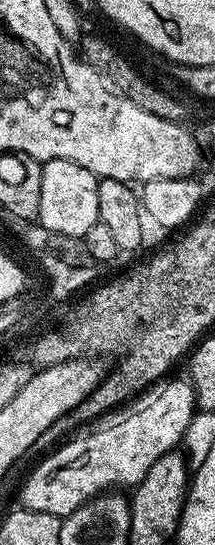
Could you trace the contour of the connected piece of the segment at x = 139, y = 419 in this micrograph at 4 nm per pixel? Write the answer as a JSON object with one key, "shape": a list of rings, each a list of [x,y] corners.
{"shape":[[[186,377],[174,378],[164,381],[158,387],[159,395],[152,402],[145,403],[136,414],[127,414],[120,422],[115,422],[104,430],[95,430],[84,438],[75,438],[72,442],[65,443],[60,450],[53,451],[48,458],[41,459],[36,464],[35,471],[23,482],[23,491],[19,494],[20,500],[23,501],[20,502],[22,509],[45,512],[62,520],[101,493],[127,488],[123,486],[134,488],[141,480],[145,480],[149,468],[153,468],[153,464],[157,464],[163,454],[176,449],[182,443],[185,428],[189,428],[189,420],[197,413],[195,390],[190,381]]]}

